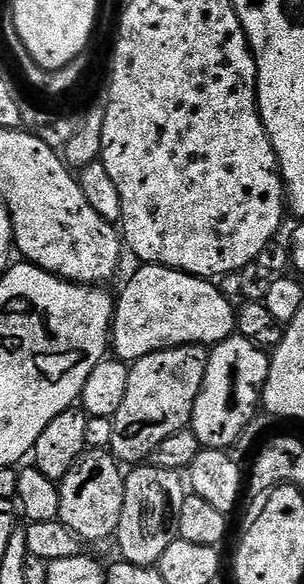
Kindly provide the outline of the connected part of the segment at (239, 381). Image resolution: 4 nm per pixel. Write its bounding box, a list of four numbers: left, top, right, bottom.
[190,336,269,450]

